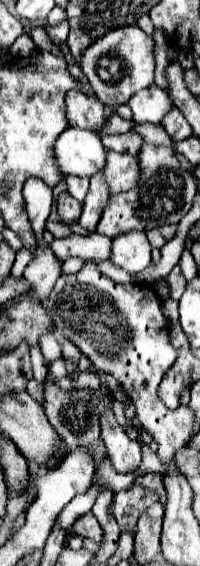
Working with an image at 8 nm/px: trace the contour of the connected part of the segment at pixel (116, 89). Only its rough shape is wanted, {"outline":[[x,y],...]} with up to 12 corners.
{"outline":[[137,24],[83,50],[81,72],[107,106],[153,84],[153,38]]}

